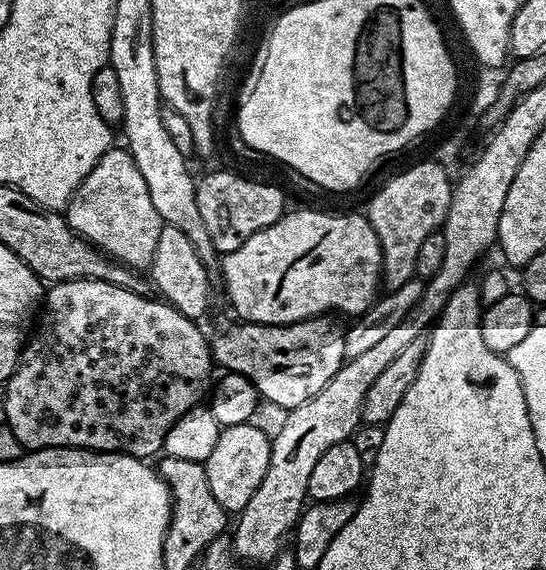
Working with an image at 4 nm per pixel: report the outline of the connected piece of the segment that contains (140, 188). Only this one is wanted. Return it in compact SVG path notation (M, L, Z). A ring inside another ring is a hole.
M113 146L86 174L86 178L76 187L76 193L68 199L66 219L71 228L82 238L86 238L99 248L106 256L121 264L128 265L133 270L144 270L149 267L154 258L154 249L158 246L158 234L162 221L158 210L154 210L154 201L150 199L150 190L146 190L146 181L138 174L138 166L134 166L134 158L123 147Z

